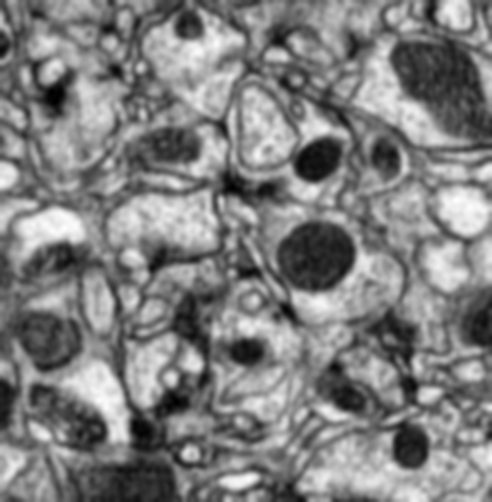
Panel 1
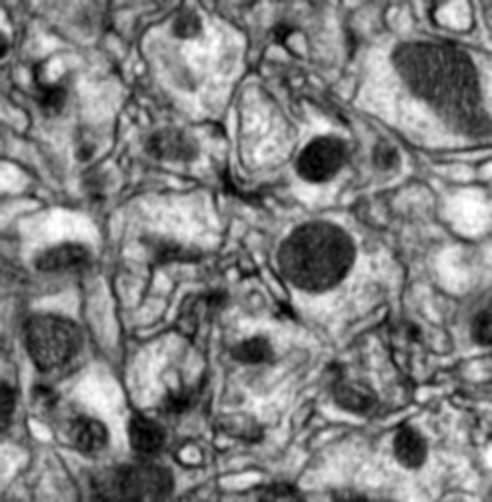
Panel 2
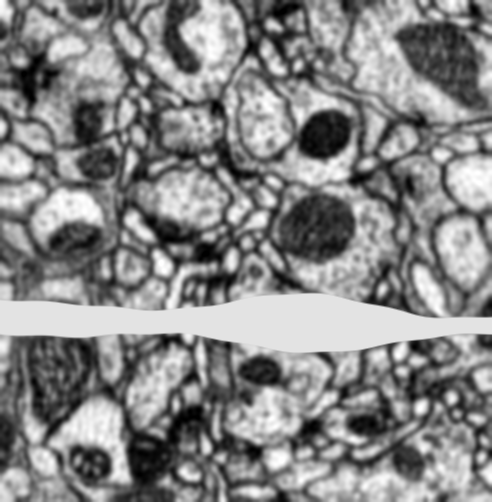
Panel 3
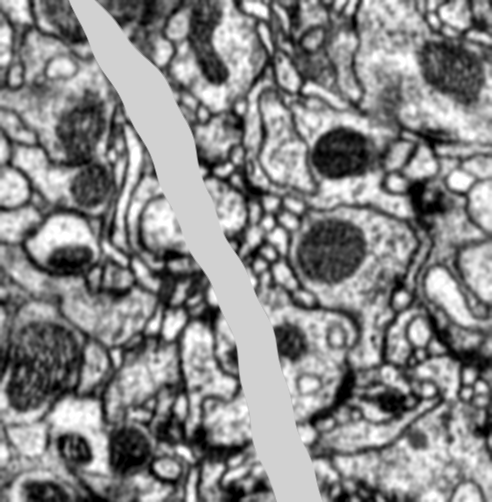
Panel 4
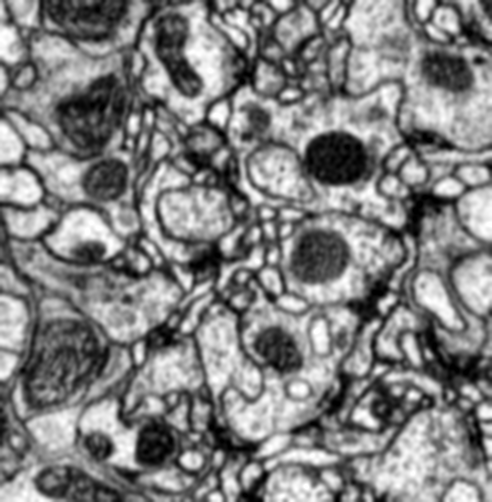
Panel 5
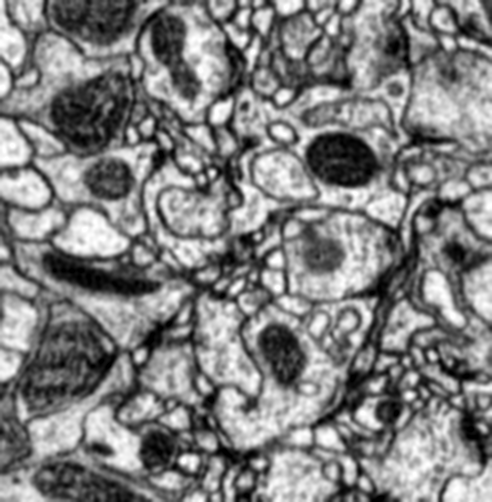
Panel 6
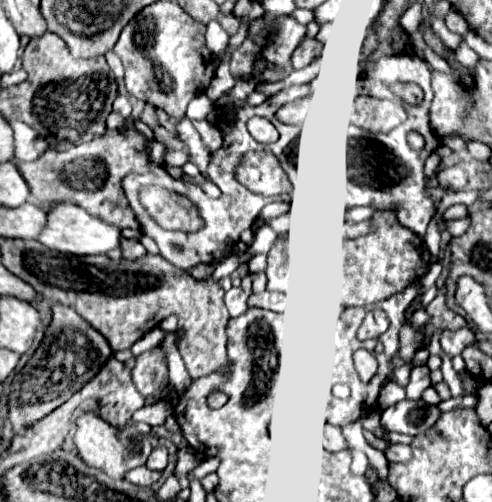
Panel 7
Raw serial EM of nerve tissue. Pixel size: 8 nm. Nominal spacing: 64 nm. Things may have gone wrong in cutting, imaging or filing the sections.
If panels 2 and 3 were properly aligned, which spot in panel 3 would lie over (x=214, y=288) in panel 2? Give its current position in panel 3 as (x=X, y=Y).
(x=214, y=270)

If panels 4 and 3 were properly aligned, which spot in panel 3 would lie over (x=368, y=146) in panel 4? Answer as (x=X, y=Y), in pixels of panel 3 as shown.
(x=357, y=125)

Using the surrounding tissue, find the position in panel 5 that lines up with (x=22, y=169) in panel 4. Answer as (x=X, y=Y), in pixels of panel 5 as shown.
(x=29, y=166)

